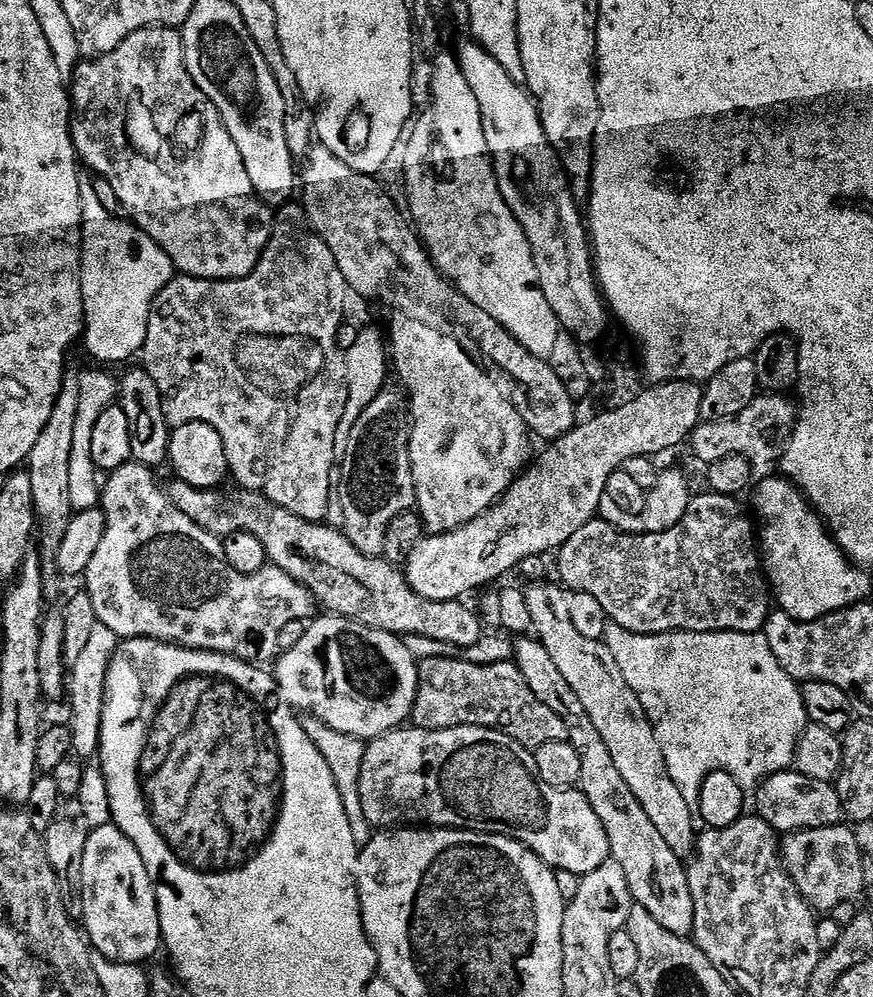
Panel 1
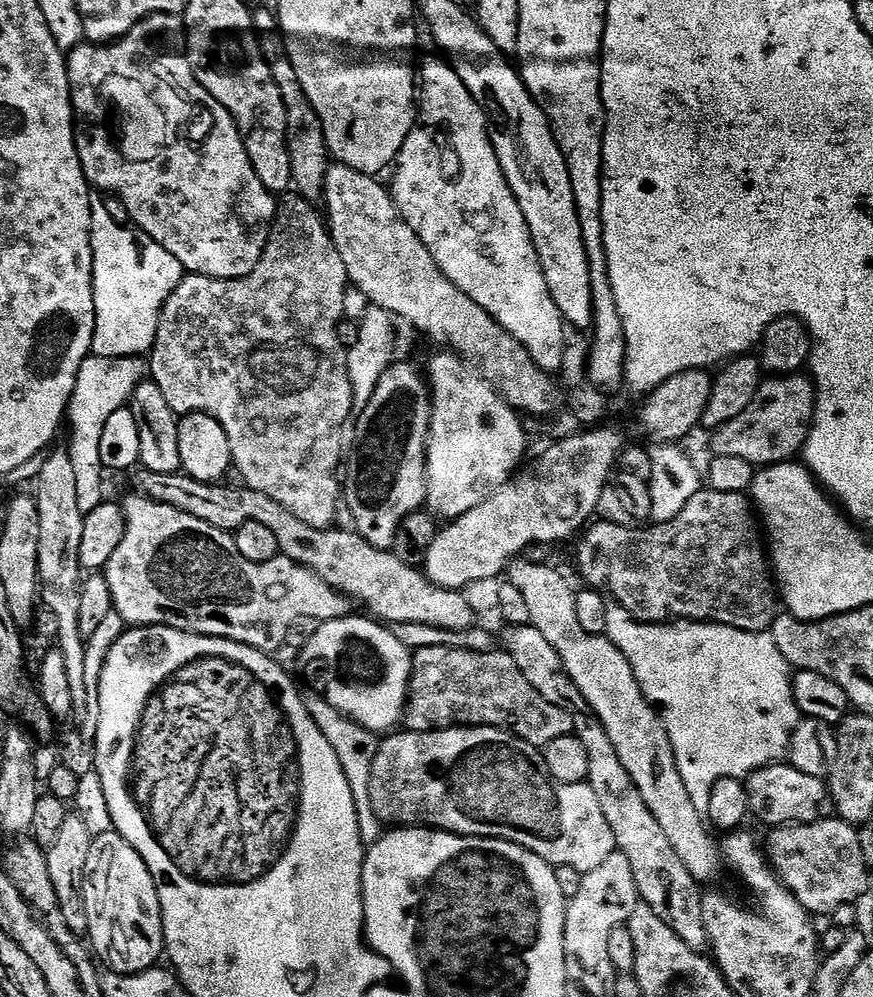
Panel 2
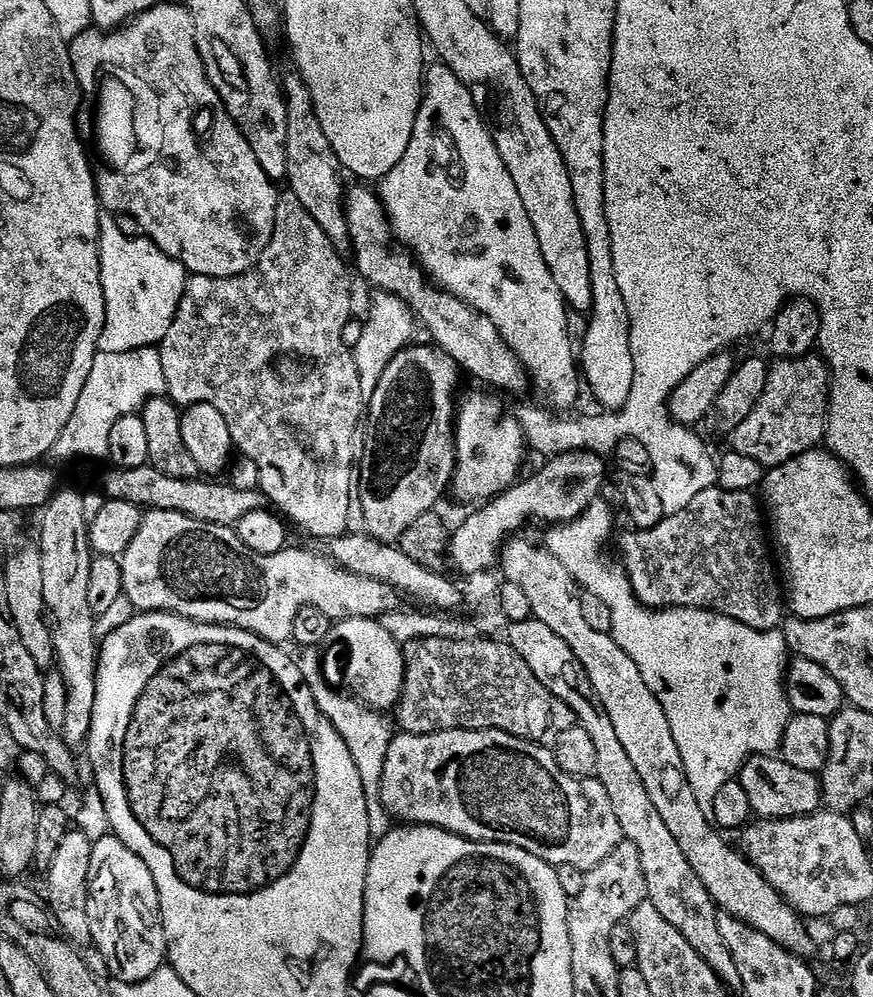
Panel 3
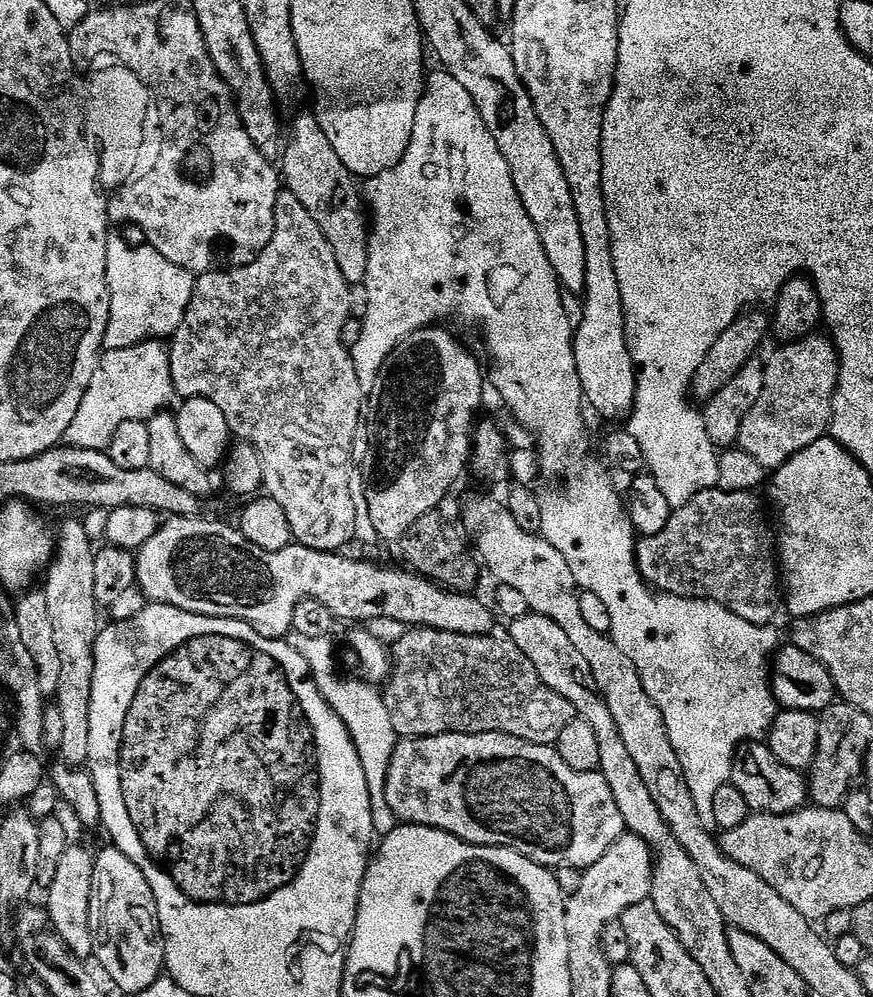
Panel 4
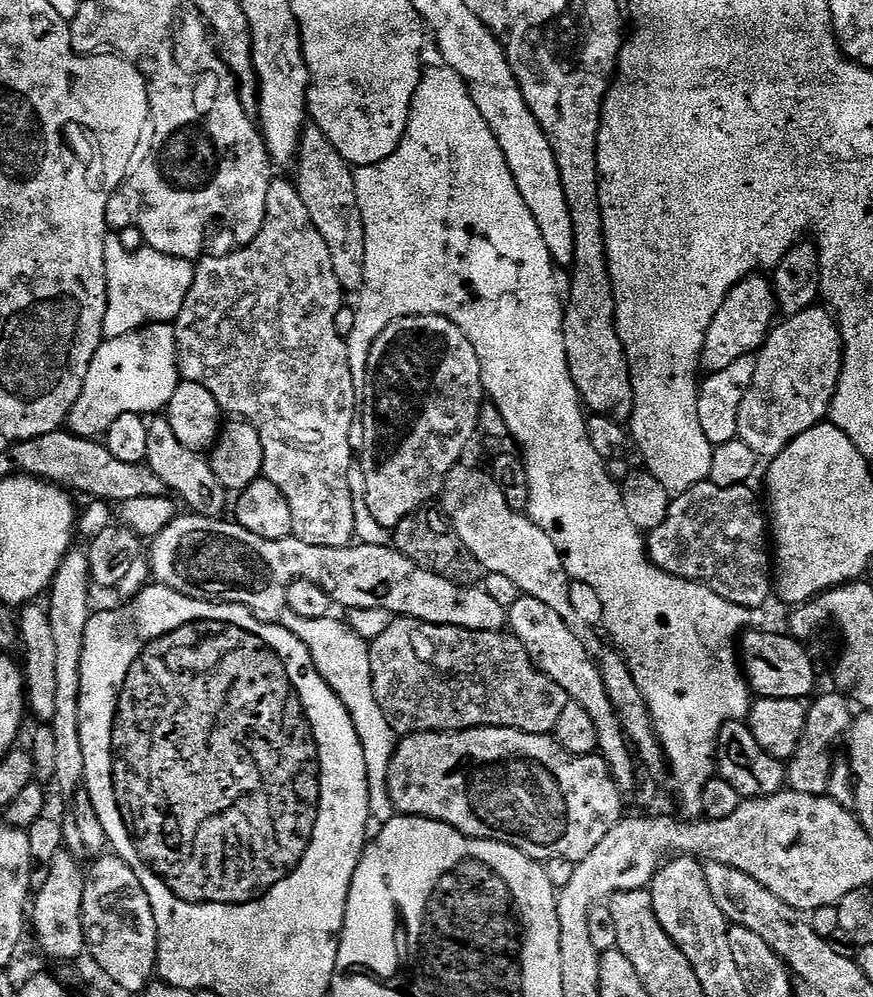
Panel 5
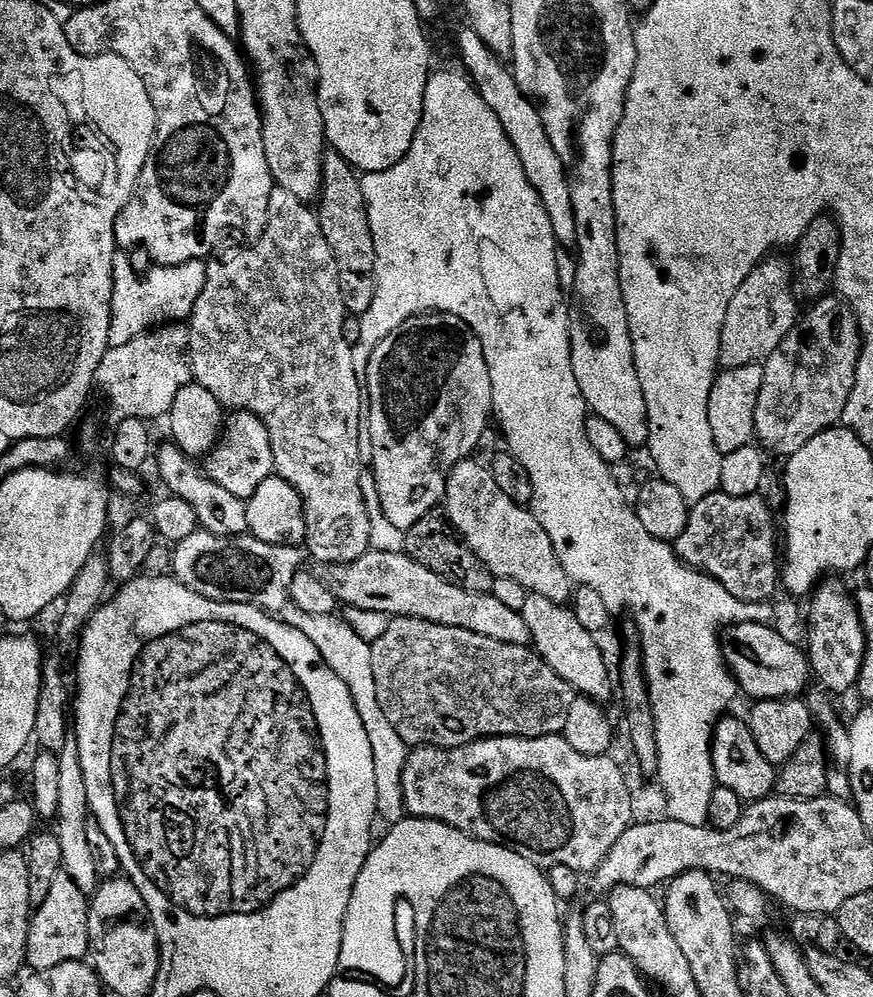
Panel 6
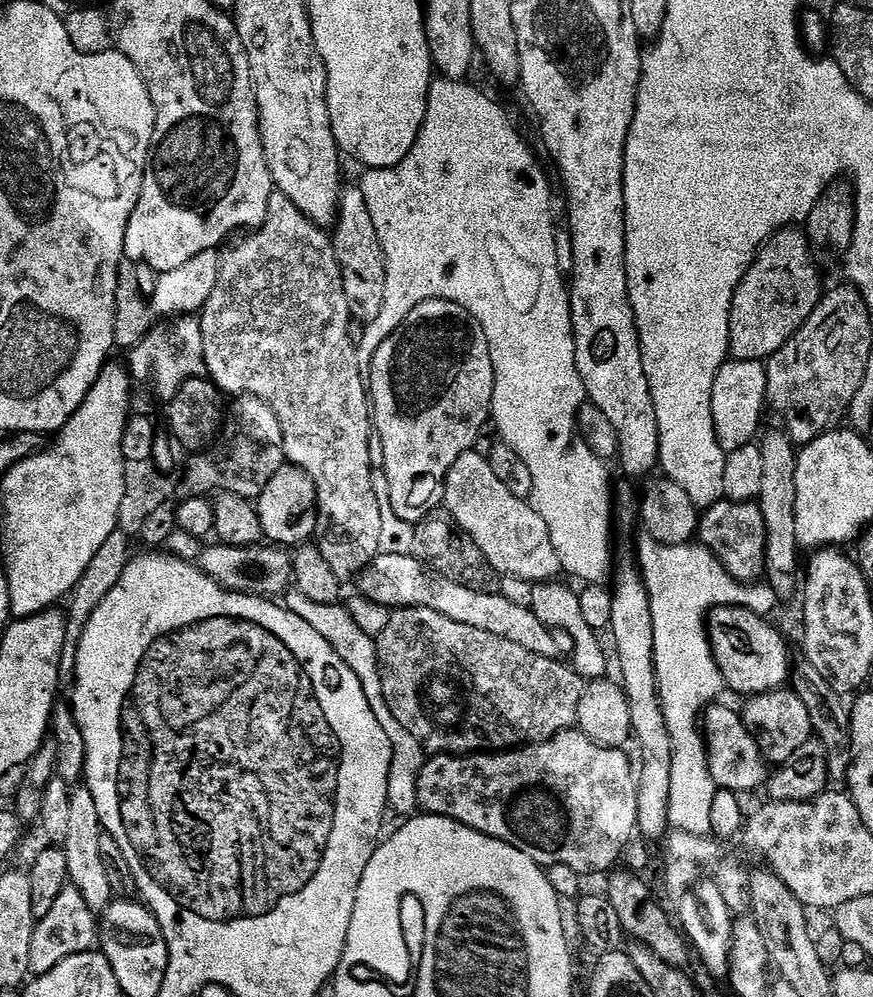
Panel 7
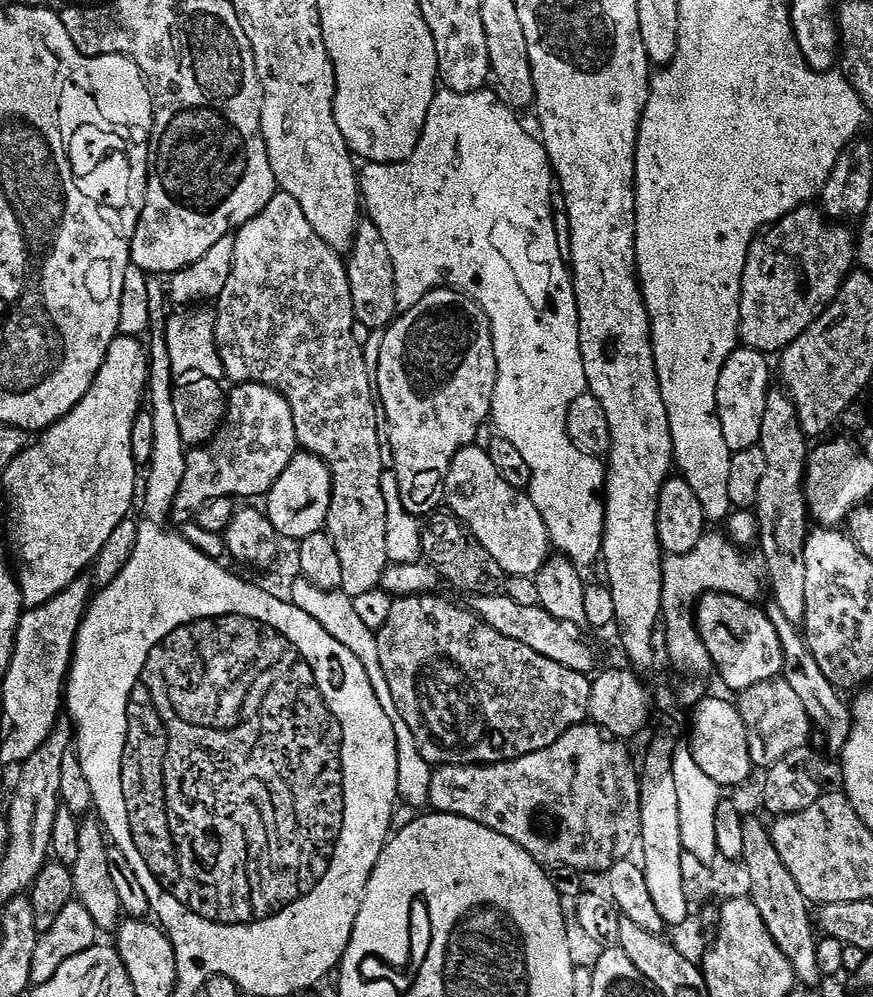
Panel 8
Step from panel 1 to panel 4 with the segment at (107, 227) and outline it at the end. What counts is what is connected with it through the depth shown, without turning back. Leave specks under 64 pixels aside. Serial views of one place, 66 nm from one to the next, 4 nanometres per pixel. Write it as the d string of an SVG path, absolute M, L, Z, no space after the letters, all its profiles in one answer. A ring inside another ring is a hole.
M116 234L109 235L106 274L110 294L110 314L104 335L104 348L118 350L141 344L143 340L171 338L183 322L196 289L196 276L162 258L150 246L135 248Z

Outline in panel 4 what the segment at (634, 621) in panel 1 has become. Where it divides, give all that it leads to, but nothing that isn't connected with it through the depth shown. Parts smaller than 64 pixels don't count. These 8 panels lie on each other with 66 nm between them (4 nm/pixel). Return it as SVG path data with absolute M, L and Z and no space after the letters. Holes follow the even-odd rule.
M717 486L699 492L694 499L675 509L664 528L655 534L645 535L637 543L636 567L640 569L641 580L657 593L713 600L738 614L738 618L746 618L746 622L771 625L776 611L782 608L782 576L774 551L774 532L764 521L758 497L751 492L724 492Z

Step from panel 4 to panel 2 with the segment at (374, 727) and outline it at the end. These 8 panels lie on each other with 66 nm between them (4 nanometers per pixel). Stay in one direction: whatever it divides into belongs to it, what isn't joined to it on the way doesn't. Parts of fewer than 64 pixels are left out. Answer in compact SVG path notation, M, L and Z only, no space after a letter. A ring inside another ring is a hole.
M326 698L308 700L308 709L322 734L326 734L326 742L334 746L334 754L338 754L338 762L342 762L342 770L346 770L346 778L350 782L350 790L354 790L354 806L358 810L358 830L362 842L366 846L377 844L382 835L382 821L374 814L374 802L370 802L370 770L374 766L374 758L380 749L381 737L375 732L366 730L356 724L348 716L343 716Z

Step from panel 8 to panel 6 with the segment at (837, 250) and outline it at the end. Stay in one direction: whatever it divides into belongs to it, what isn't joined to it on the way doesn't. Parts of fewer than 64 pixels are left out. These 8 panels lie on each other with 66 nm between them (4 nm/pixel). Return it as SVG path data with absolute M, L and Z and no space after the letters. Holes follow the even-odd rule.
M769 258L755 268L744 279L738 294L730 302L718 349L718 360L724 363L725 369L741 368L767 360L801 319L802 311L796 305L797 289L794 287L793 269L790 264L788 269L786 261L776 259Z

